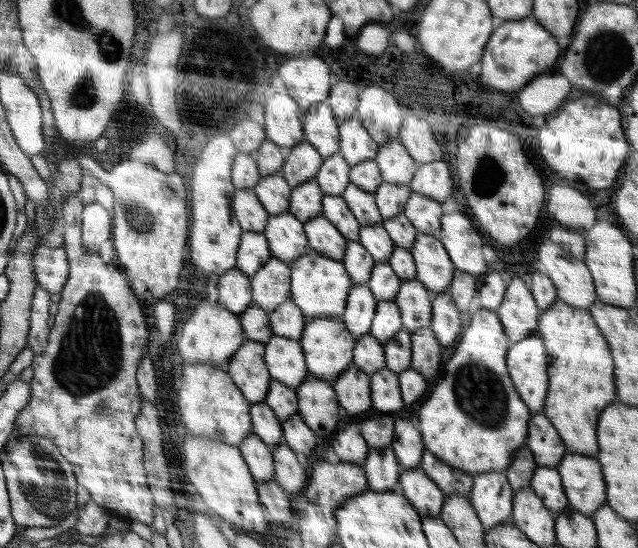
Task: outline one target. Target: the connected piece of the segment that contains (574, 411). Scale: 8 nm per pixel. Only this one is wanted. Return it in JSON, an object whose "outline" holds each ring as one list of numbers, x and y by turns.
{"outline":[[560,299,541,314,536,332,542,336,545,345,550,377,544,415,558,429,562,443,572,453,596,457,598,417,616,399,609,343,588,309,572,307]]}

